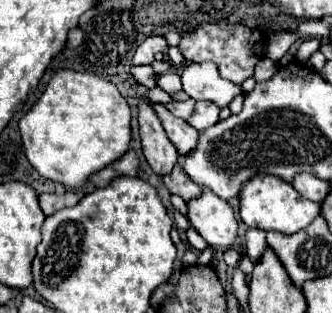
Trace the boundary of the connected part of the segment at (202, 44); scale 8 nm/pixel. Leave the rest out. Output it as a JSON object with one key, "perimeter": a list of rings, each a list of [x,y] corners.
{"perimeter":[[[227,19],[219,23],[201,23],[193,31],[181,37],[179,51],[185,57],[185,61],[201,63],[201,61],[213,61],[221,73],[221,77],[241,85],[245,79],[253,77],[253,69],[257,61],[263,57],[263,33],[259,29],[249,29],[241,23],[229,23]]]}

